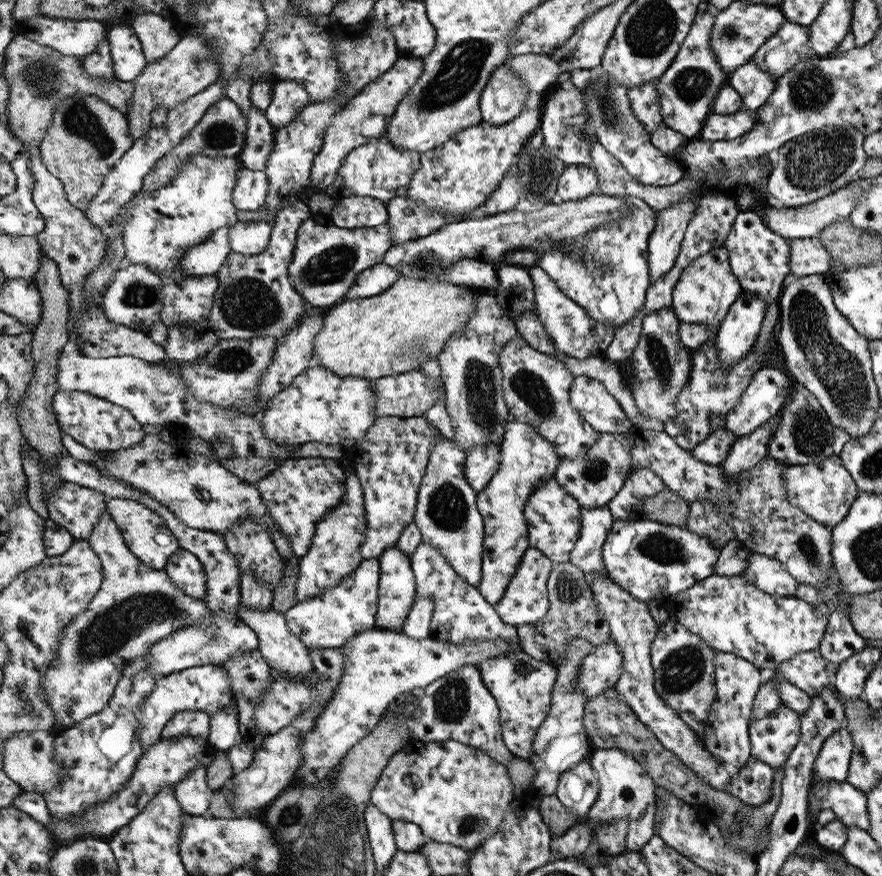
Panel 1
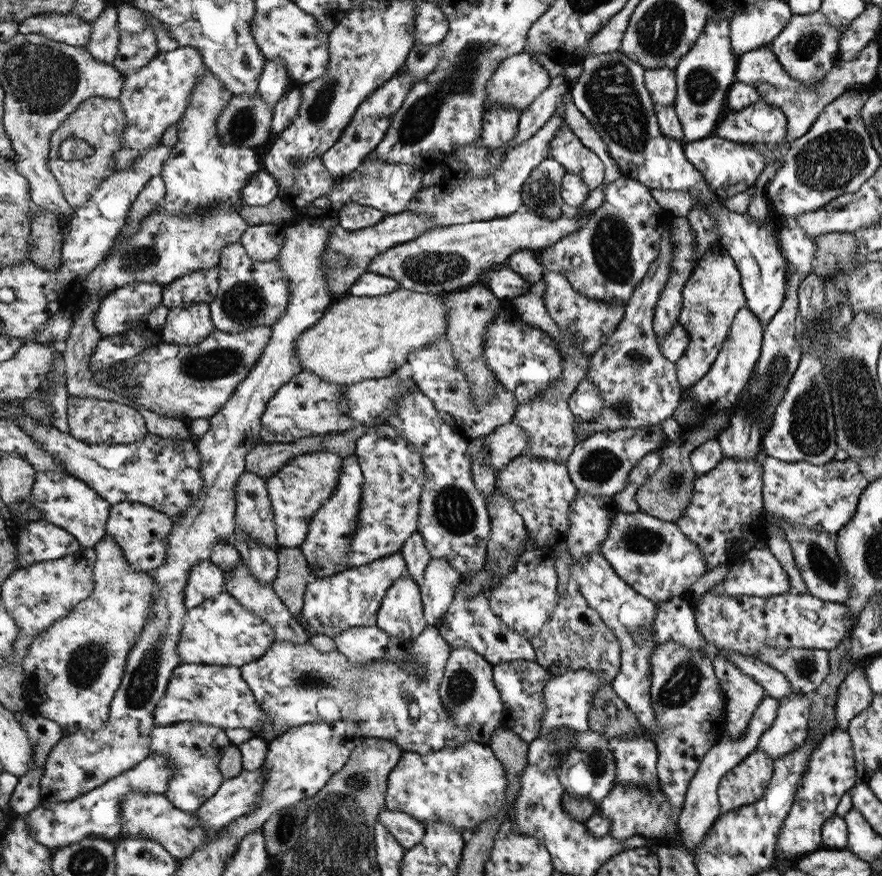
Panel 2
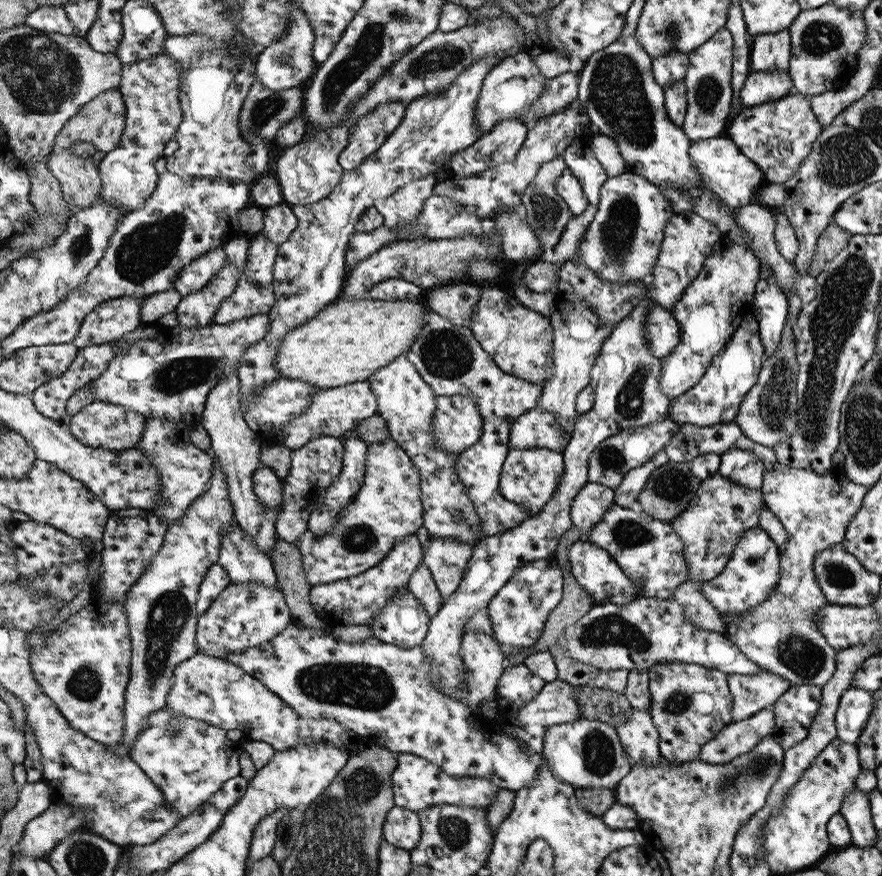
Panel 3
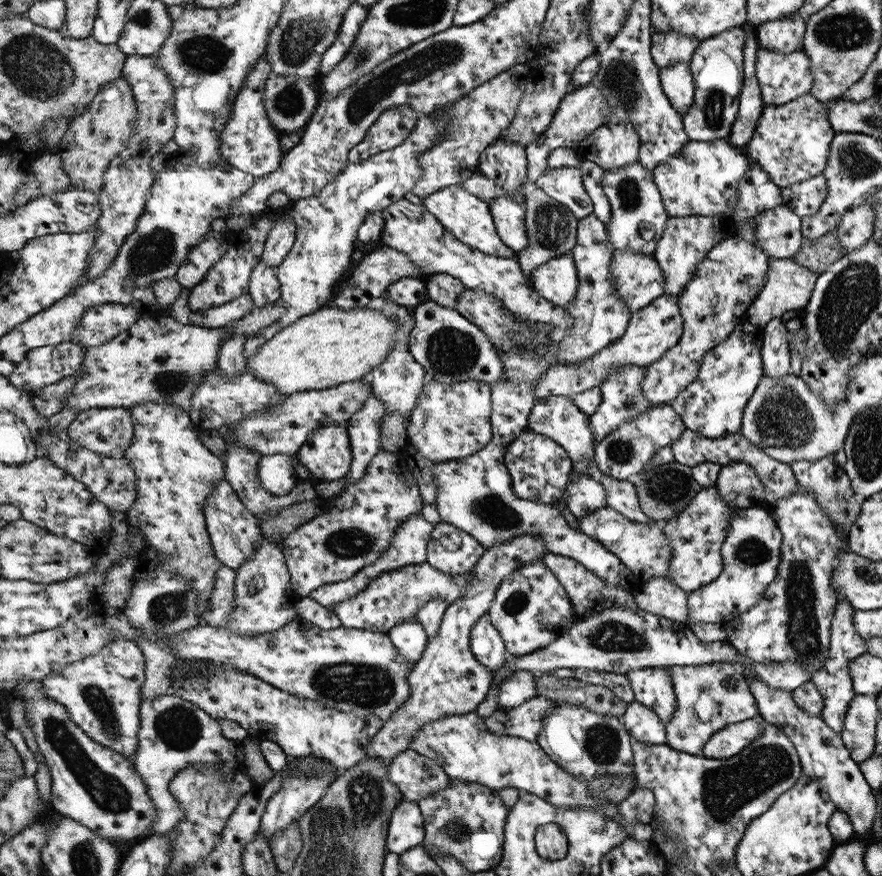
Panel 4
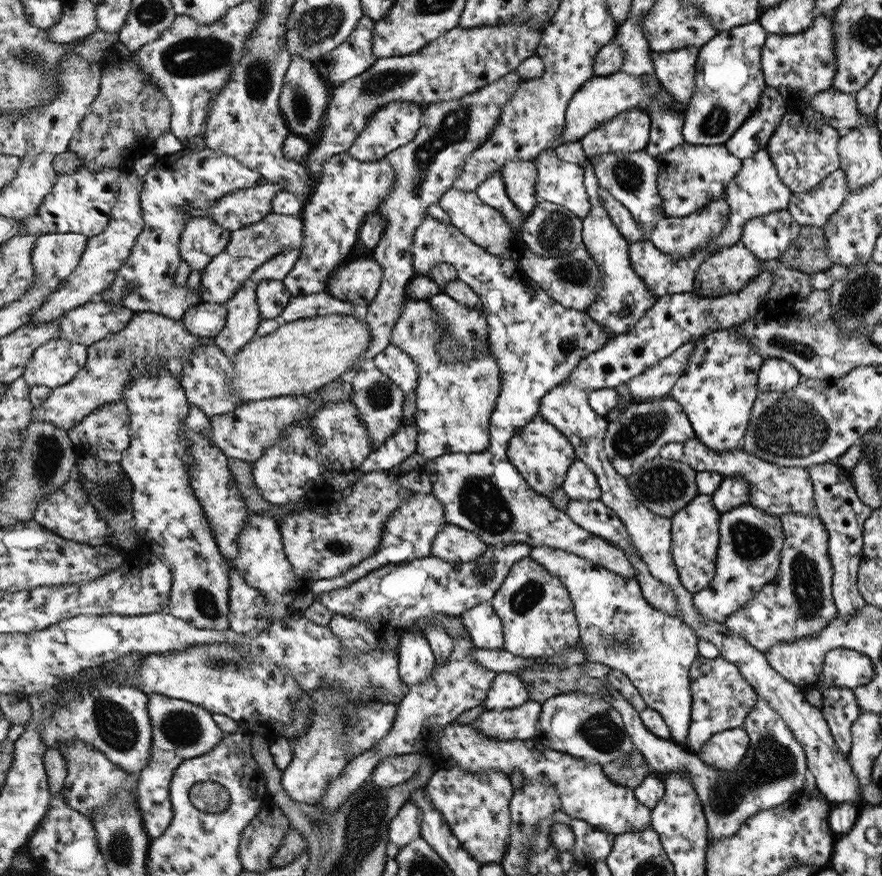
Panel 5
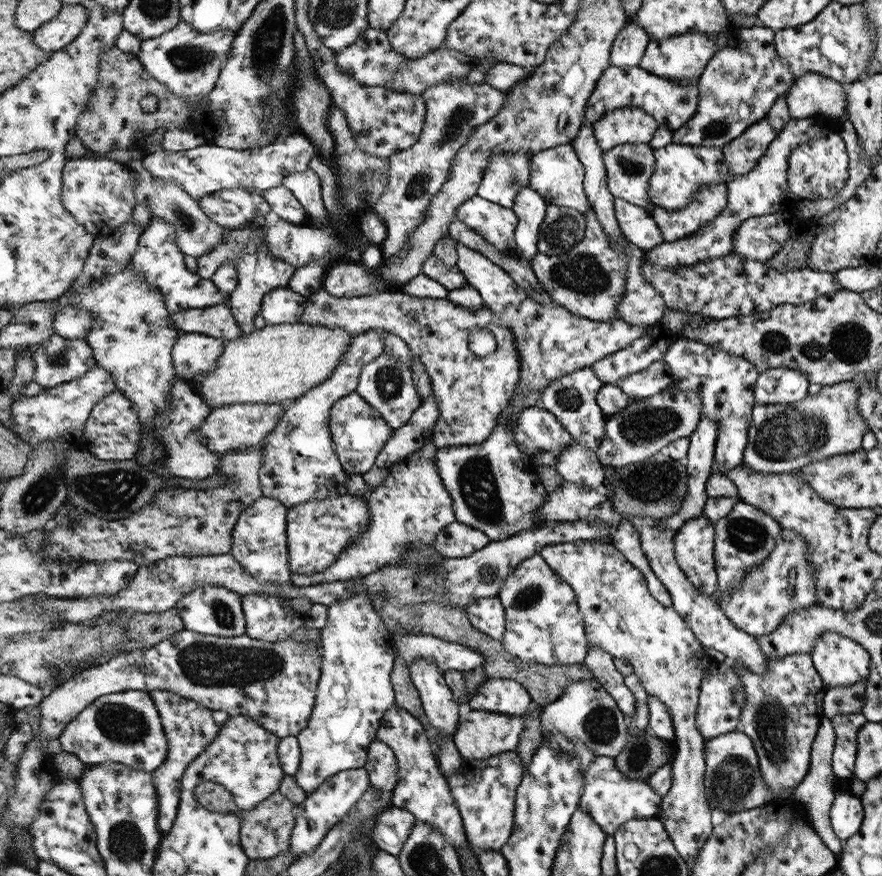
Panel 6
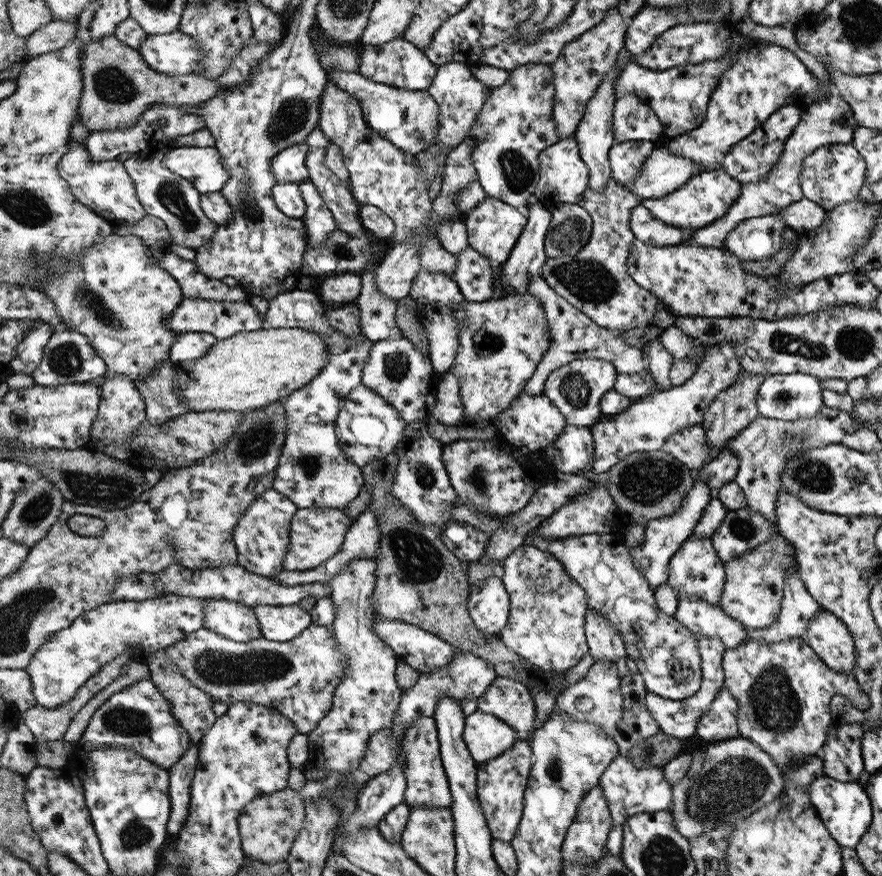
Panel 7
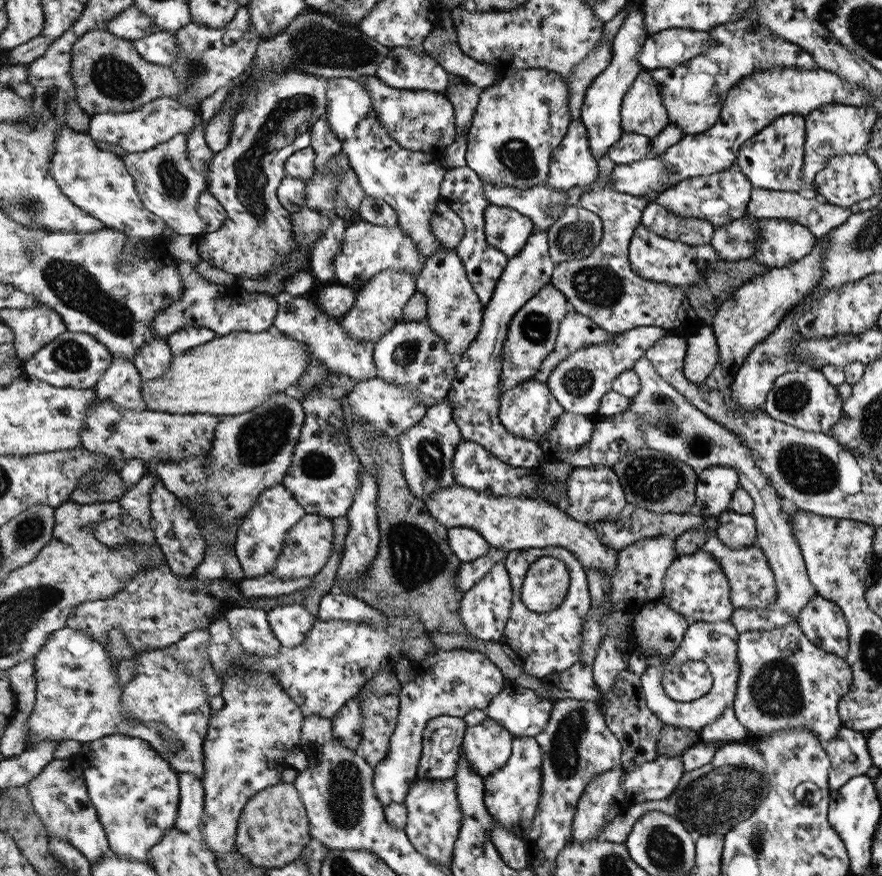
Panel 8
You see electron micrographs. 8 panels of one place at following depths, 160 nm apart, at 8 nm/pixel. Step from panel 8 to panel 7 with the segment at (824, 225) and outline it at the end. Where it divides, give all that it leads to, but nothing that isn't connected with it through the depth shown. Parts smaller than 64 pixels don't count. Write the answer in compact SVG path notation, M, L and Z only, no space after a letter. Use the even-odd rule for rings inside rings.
M806 197L801 198L798 202L791 203L788 209L778 212L777 215L784 218L788 227L803 234L813 231L824 220L828 220L828 212Z

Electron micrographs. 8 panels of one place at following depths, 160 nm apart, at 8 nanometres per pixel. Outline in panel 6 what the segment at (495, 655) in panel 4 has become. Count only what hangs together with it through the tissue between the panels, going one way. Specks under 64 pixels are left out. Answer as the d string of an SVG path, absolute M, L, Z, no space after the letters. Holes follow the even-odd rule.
M498 596L476 600L466 610L476 630L494 640L502 640L506 633L506 608Z

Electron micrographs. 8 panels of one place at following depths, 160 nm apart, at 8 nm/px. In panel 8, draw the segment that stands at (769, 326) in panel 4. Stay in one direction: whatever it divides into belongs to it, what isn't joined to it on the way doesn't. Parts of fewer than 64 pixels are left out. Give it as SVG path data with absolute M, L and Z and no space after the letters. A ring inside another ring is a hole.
M812 368L779 376L772 385L771 392L767 394L763 410L777 422L784 422L799 430L828 435L836 422L843 417L843 406L836 386L828 382L826 375Z

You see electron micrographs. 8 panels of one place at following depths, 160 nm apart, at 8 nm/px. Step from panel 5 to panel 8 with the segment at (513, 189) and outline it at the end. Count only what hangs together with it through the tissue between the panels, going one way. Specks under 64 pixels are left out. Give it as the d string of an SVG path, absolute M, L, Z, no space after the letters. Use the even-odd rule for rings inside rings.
M536 231L527 238L523 249L510 258L502 276L495 286L494 296L485 306L483 323L478 336L469 344L470 348L460 356L455 368L455 380L447 394L454 409L454 420L460 428L464 441L479 443L493 457L515 467L536 468L548 458L539 444L512 435L499 418L499 376L503 366L501 354L512 317L542 287L551 282L555 263L549 255L546 231Z

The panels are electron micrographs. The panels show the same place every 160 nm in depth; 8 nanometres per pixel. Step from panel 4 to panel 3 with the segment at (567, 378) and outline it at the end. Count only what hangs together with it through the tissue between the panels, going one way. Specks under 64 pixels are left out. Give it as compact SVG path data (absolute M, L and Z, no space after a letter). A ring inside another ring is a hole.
M651 306L645 320L645 337L648 338L649 349L656 357L664 358L678 346L681 339L681 328L674 315L663 306ZM430 309L427 326L405 355L422 375L424 382L435 391L436 396L475 396L480 407L480 417L485 421L492 416L516 420L527 411L535 409L545 385L545 382L532 384L516 378L514 374L506 374L496 366L494 359L483 349L470 328L456 326L451 319Z

